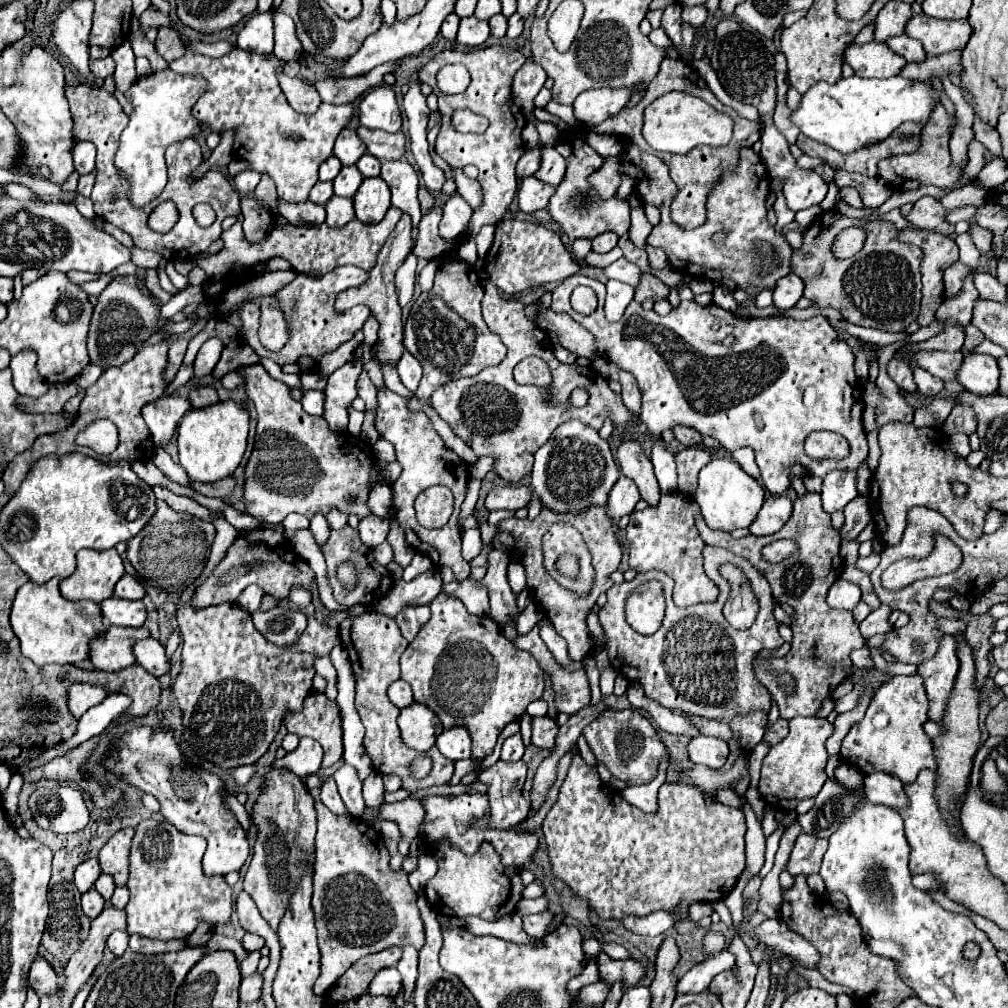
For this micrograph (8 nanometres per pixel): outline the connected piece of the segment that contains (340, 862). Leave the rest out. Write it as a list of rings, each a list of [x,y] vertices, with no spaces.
[[[321,800],[315,802],[315,810],[317,810],[317,838],[315,838],[317,860],[313,874],[313,912],[319,934],[319,948],[321,948],[321,972],[313,991],[318,996],[323,996],[359,958],[381,952],[389,946],[411,944],[419,950],[425,942],[425,934],[423,934],[423,922],[415,906],[417,894],[411,888],[405,872],[393,872],[389,868],[391,856],[383,842],[383,836],[361,818],[353,818],[349,814],[343,816],[331,814]]]

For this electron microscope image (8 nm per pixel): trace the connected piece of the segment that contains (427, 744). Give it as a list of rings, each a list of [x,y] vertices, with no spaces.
[[[413,702],[411,706],[401,710],[399,730],[401,730],[401,740],[409,748],[427,752],[435,744],[435,738],[443,732],[443,726],[431,708]]]

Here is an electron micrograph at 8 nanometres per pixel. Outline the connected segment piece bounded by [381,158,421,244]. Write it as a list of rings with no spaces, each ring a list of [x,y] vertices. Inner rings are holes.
[[[385,160],[381,162],[381,178],[389,184],[391,188],[391,202],[395,208],[409,212],[413,220],[413,244],[417,242],[417,224],[421,222],[421,210],[417,202],[417,172],[415,168],[405,160]]]

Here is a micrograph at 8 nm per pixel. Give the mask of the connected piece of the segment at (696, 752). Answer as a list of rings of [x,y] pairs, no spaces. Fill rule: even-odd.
[[[693,738],[689,742],[689,758],[695,764],[721,768],[727,760],[727,754],[729,754],[729,748],[719,738]]]

